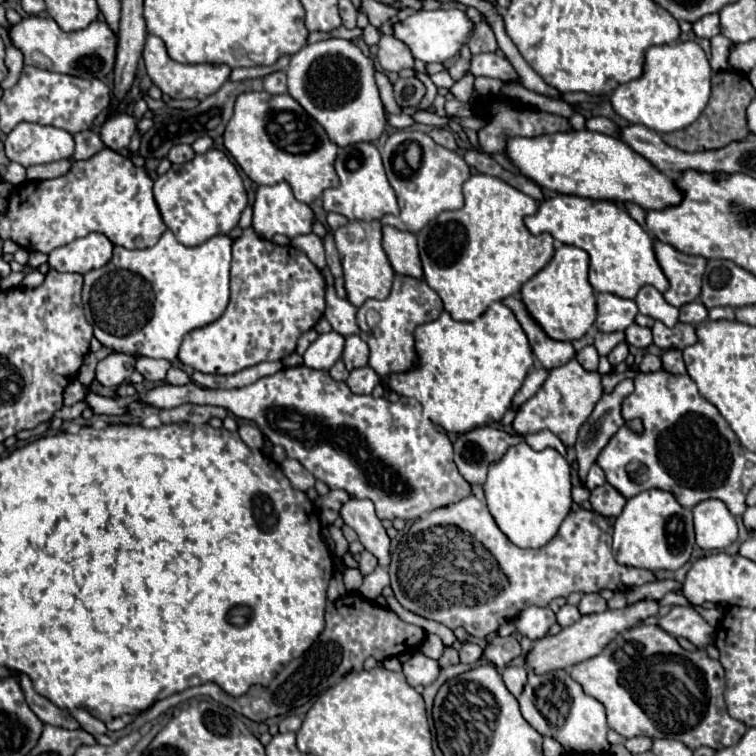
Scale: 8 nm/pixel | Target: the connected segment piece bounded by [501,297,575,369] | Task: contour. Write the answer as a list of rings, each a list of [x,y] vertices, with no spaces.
[[[507,297],[501,303],[507,305],[515,313],[517,321],[521,323],[521,327],[525,329],[525,333],[529,337],[535,357],[539,359],[539,363],[545,369],[555,369],[559,365],[565,365],[569,359],[573,359],[573,355],[575,355],[573,345],[567,341],[555,341],[555,339],[547,337],[547,333],[533,321],[533,317],[529,315],[529,311],[521,299]]]

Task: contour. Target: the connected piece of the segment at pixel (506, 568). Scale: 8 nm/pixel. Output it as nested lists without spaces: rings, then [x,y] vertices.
[[[471,495],[449,507],[439,507],[427,513],[409,527],[409,531],[405,533],[403,541],[397,545],[391,559],[391,567],[389,567],[391,589],[397,601],[405,609],[425,619],[443,623],[449,629],[463,627],[469,635],[483,639],[495,633],[499,625],[513,621],[525,607],[531,605],[547,607],[551,599],[567,597],[573,591],[577,593],[597,593],[601,589],[629,591],[637,585],[655,581],[651,571],[625,567],[613,559],[611,535],[613,529],[609,527],[603,515],[595,511],[579,509],[579,511],[569,511],[557,535],[547,545],[539,549],[519,549],[497,527],[487,505]]]

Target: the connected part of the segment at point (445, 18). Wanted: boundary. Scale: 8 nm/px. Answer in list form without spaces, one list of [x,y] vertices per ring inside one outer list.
[[[433,9],[433,11],[415,11],[405,21],[395,25],[395,37],[407,43],[413,51],[413,57],[423,63],[445,63],[453,59],[463,43],[469,43],[469,37],[473,33],[473,21],[467,17],[461,9]]]

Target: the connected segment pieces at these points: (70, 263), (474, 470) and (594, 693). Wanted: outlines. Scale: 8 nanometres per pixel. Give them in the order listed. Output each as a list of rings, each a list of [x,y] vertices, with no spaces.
[[[89,233],[49,253],[49,265],[61,273],[87,273],[111,259],[113,243],[103,233]]]
[[[479,427],[467,431],[453,443],[455,465],[471,485],[483,485],[487,477],[487,465],[501,459],[503,453],[519,441],[523,441],[523,437],[513,437],[495,427]]]
[[[637,625],[625,631],[619,635],[619,643],[611,641],[601,655],[573,665],[571,677],[587,695],[605,705],[609,727],[627,739],[639,735],[671,737],[689,749],[707,745],[719,751],[735,745],[747,731],[725,709],[721,663],[705,651],[685,651],[673,635],[655,625]]]

